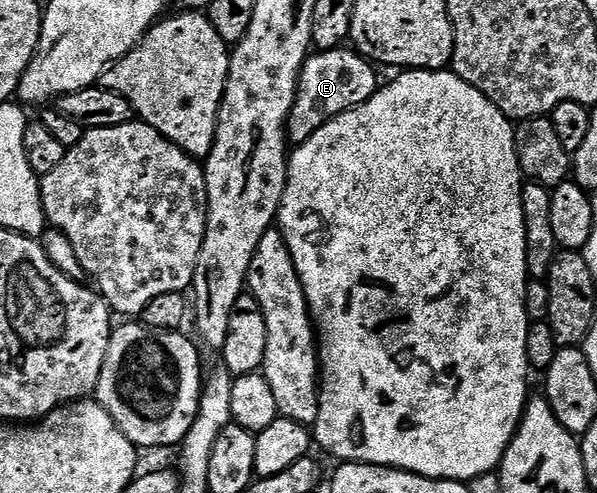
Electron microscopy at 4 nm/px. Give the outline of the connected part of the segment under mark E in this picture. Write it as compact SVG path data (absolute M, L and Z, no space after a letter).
M337 48L334 50L316 50L309 53L304 66L300 69L300 79L296 89L296 99L290 108L288 117L288 141L293 147L301 146L322 124L334 120L348 110L366 104L376 95L377 67L355 49Z

